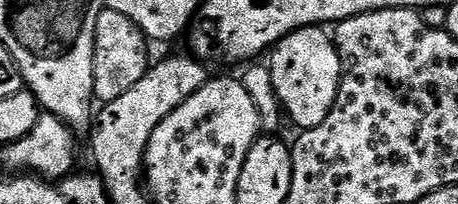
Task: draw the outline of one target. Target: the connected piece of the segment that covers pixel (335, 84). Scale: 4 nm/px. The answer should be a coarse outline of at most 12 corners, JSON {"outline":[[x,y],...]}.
{"outline":[[296,28],[269,67],[284,113],[321,126],[343,76],[334,39]]}

